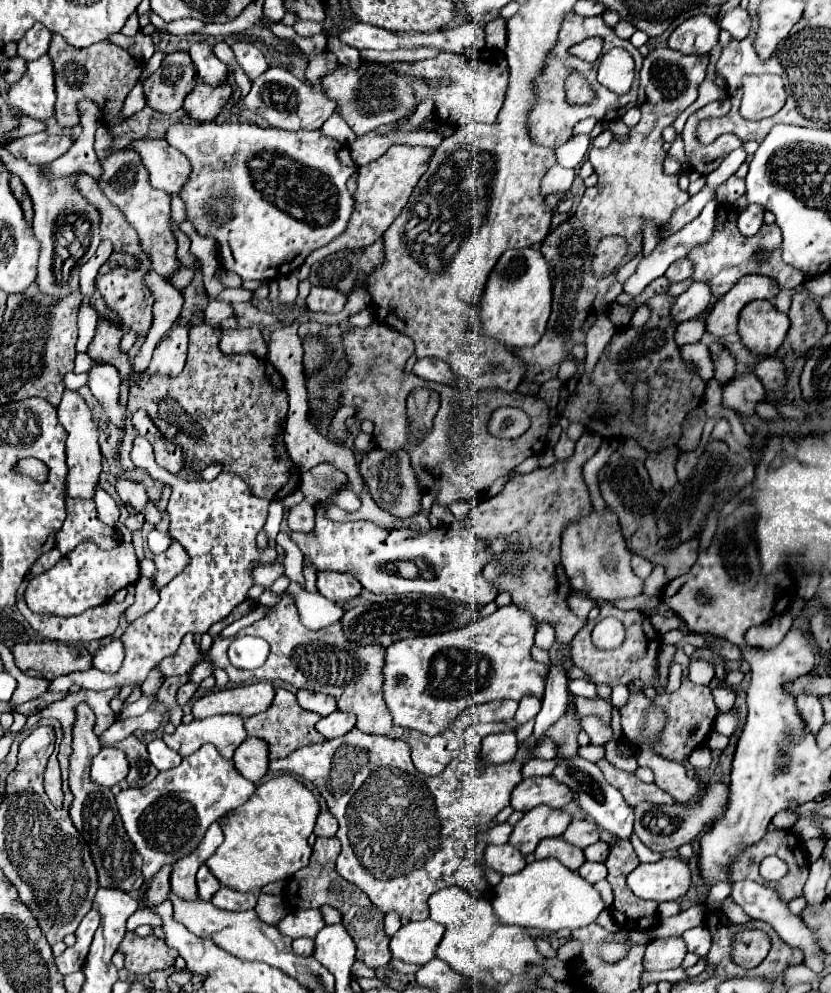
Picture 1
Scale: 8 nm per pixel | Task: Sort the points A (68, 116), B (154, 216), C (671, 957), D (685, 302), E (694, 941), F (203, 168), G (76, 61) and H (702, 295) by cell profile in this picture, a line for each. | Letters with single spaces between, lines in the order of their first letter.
A G
B
C
D H
E
F

